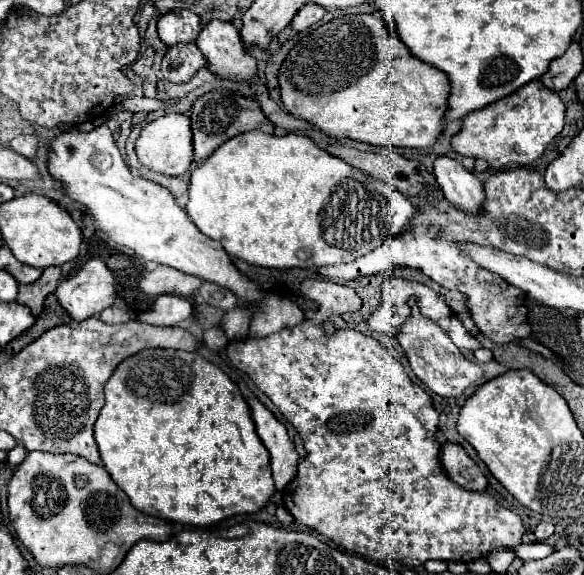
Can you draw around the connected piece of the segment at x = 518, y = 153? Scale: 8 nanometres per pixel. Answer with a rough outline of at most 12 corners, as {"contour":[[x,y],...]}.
{"contour":[[539,80],[465,116],[451,148],[531,166],[563,130]]}

